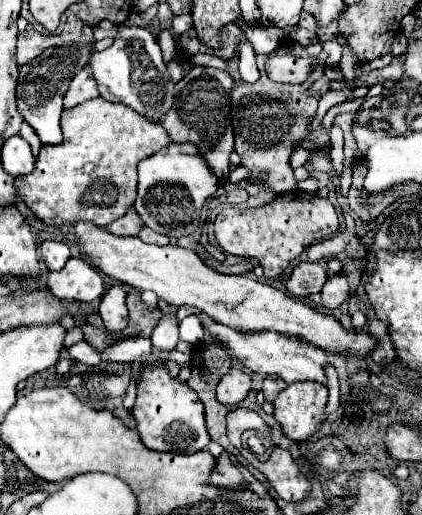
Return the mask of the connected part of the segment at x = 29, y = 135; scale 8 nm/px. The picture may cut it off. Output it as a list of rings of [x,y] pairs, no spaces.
[[[24,122],[18,134],[20,134],[20,136],[22,136],[22,138],[24,138],[24,140],[26,140],[26,142],[28,142],[30,146],[32,146],[32,154],[34,154],[34,156],[38,156],[38,152],[40,152],[40,148],[42,148],[42,142],[38,140],[38,136],[36,136],[36,132],[34,132],[34,130],[32,130],[32,128],[30,128],[30,126],[28,126],[26,122]]]

